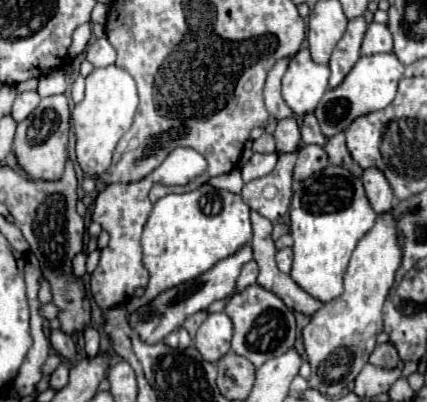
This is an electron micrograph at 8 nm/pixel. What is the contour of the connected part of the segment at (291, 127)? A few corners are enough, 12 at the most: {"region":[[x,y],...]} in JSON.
{"region":[[295,118],[279,122],[275,136],[279,154],[295,152],[301,134]]}

